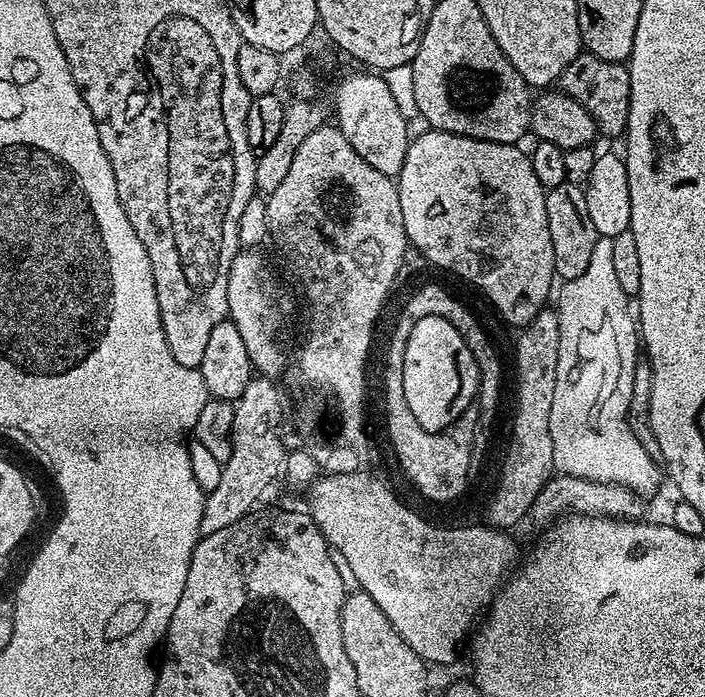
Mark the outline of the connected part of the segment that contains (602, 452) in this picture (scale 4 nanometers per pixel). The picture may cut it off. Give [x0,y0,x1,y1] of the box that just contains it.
[550,238,662,498]

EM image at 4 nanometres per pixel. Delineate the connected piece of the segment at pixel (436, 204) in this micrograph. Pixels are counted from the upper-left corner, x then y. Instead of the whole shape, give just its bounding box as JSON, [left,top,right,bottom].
[398,130,554,326]

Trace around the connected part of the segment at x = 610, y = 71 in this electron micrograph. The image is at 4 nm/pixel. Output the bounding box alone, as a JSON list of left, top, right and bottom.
[558,51,630,137]

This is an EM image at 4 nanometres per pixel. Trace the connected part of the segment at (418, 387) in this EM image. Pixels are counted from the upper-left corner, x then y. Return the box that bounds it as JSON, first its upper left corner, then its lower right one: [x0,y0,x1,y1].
[402,316,481,432]

